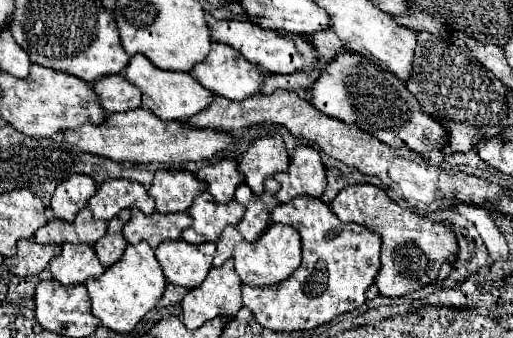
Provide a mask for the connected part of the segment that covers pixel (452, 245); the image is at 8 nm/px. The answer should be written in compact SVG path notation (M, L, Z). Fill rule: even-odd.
M358 183L344 187L336 199L330 203L332 211L340 221L360 223L382 237L382 267L376 275L376 287L380 295L408 295L428 283L434 283L440 271L440 265L448 261L458 251L458 241L452 229L444 223L420 217L410 209L396 205L382 187L370 183Z

